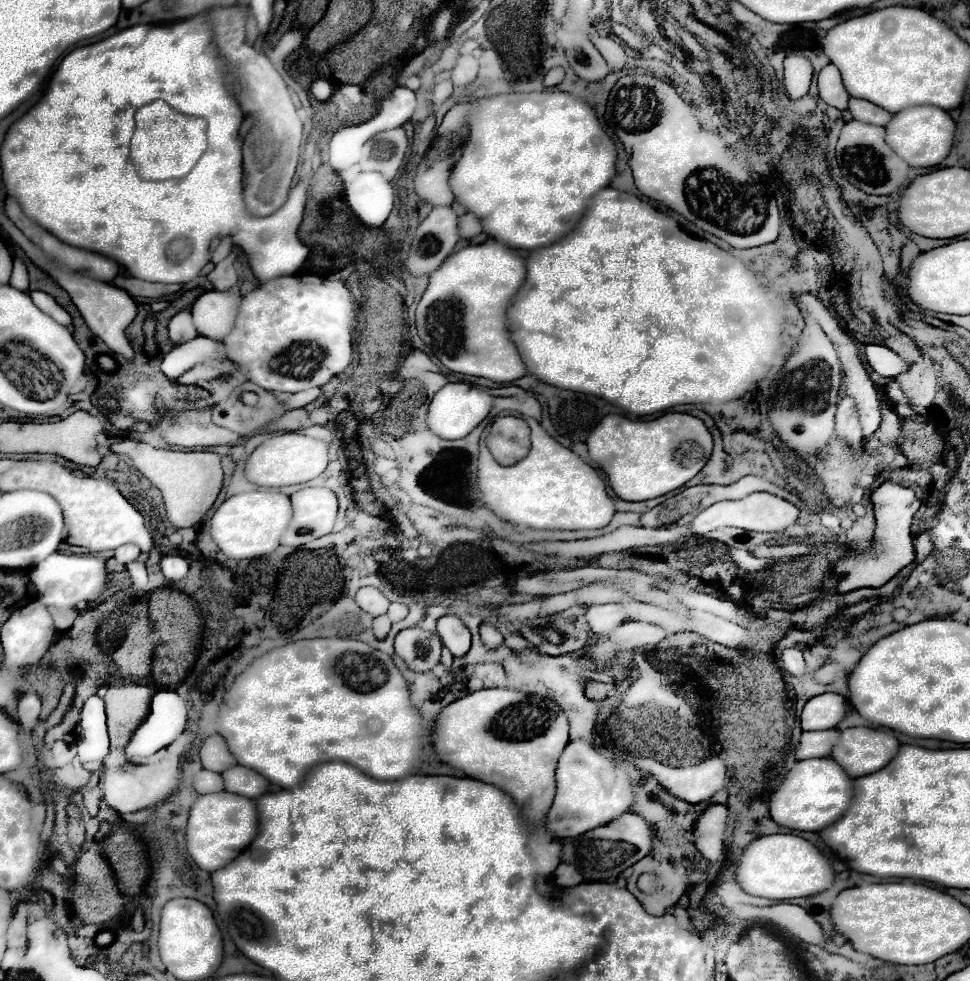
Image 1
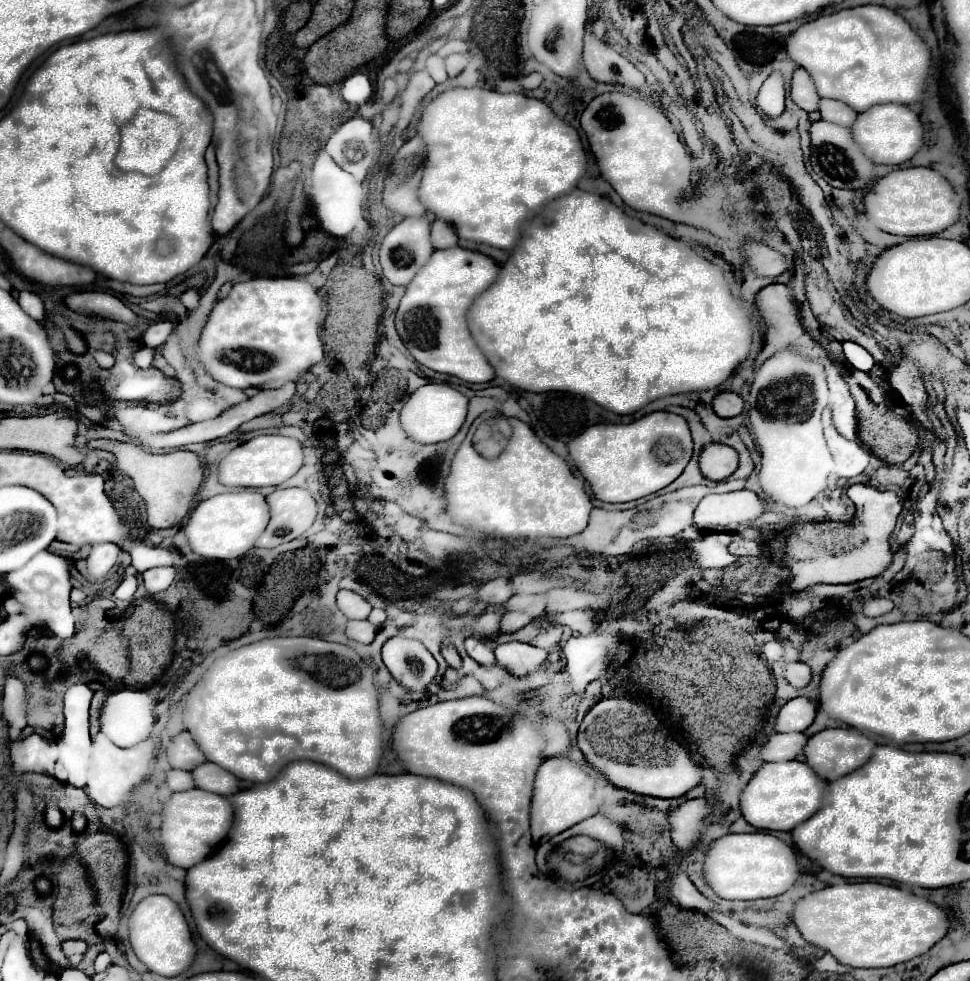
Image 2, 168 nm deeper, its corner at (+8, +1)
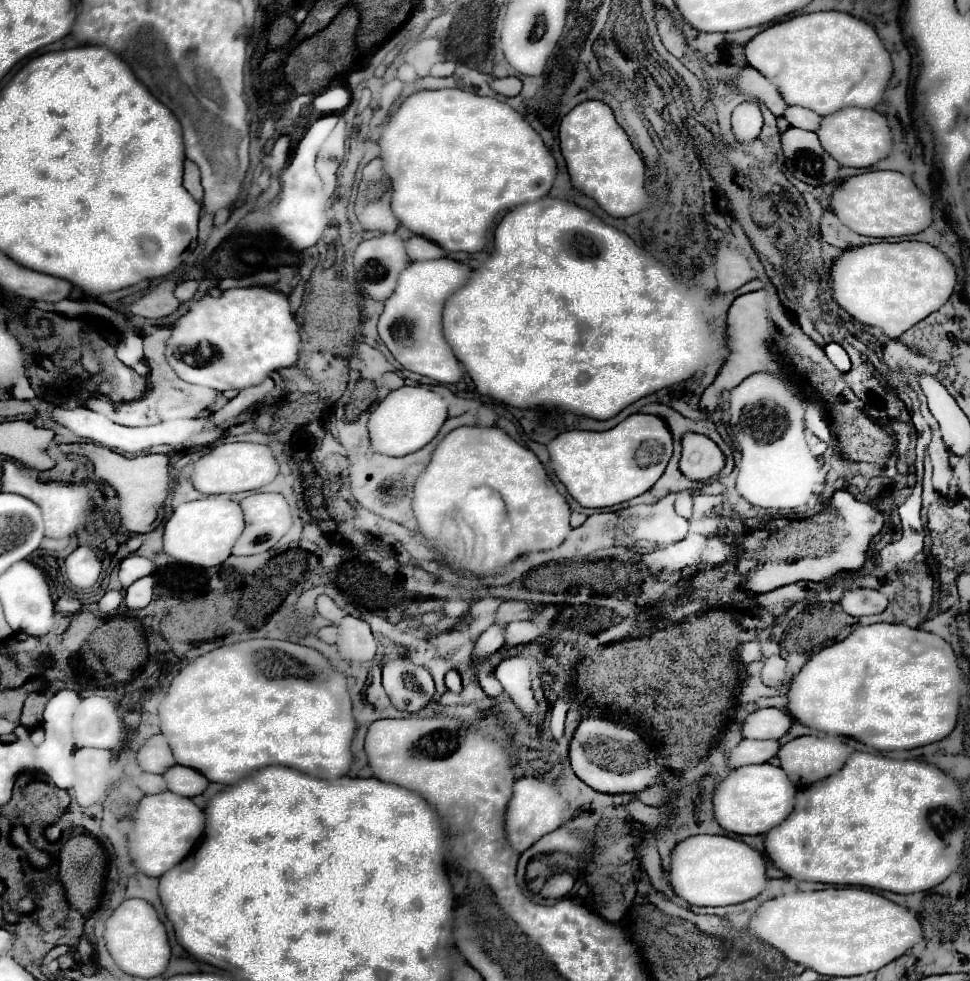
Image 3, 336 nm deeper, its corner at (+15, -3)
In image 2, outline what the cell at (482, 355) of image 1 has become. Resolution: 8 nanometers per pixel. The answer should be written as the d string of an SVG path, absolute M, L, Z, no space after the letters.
M460 246L436 250L428 264L416 272L406 286L394 322L404 346L418 364L472 384L490 382L494 378L492 366L484 362L484 354L480 354L480 348L468 334L466 312L468 306L472 306L472 298L486 290L496 280L498 272L500 266L492 258Z

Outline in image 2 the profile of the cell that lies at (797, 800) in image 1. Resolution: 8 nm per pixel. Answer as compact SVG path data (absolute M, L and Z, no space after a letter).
M766 762L758 768L746 788L740 792L740 812L748 824L758 830L792 830L810 818L820 808L820 798L824 798L826 782L816 778L808 766L800 766L804 762Z

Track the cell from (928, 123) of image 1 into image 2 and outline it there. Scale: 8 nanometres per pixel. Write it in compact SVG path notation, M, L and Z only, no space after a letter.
M878 104L860 112L850 126L854 142L860 146L864 156L874 164L902 164L910 160L922 146L922 122L916 112L904 104Z

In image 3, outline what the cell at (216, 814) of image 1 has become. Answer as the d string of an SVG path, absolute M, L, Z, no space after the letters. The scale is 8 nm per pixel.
M161 792L145 796L137 808L135 828L129 834L129 854L133 864L147 876L163 876L167 870L177 866L199 842L203 834L205 814L203 810L185 796L173 792Z

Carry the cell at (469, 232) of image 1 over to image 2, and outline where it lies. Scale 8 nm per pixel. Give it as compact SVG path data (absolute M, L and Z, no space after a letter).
M434 220L432 222L432 230L430 230L430 242L436 250L444 250L444 248L454 248L458 244L458 236L452 230L452 226L446 226L446 222Z

